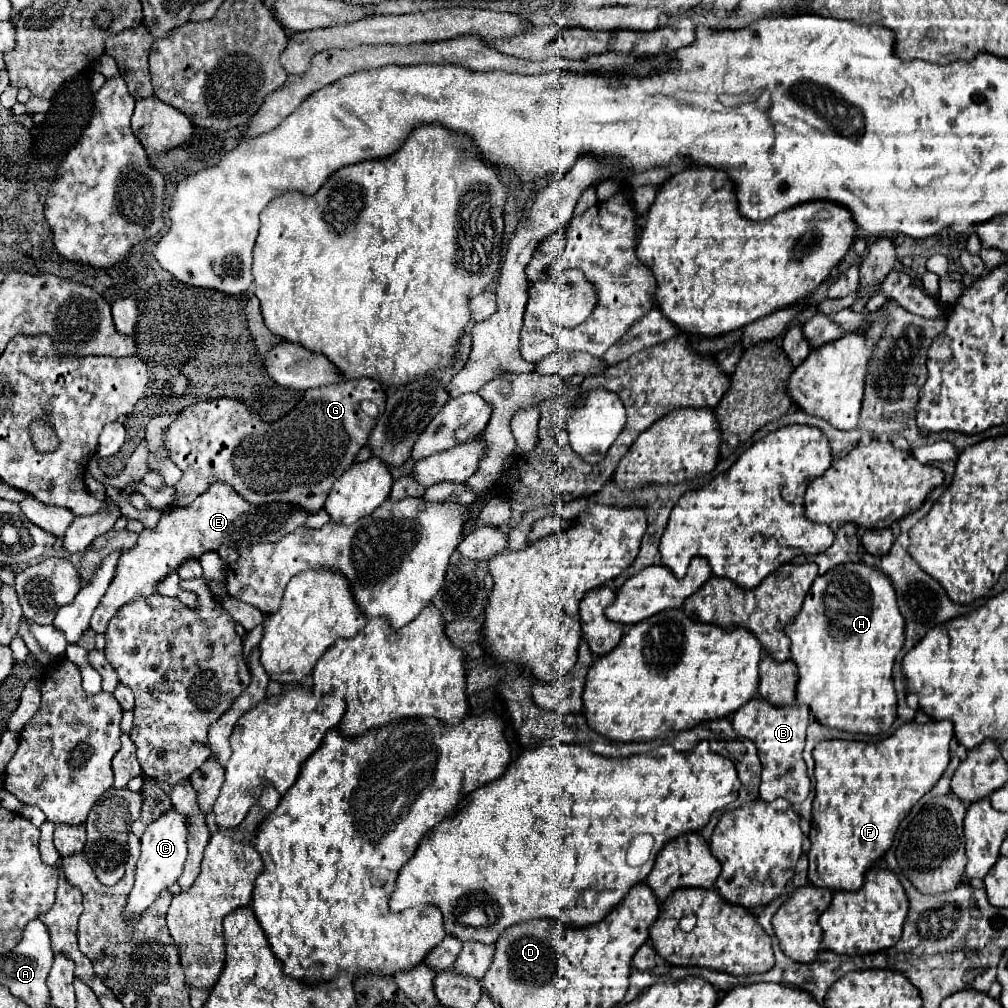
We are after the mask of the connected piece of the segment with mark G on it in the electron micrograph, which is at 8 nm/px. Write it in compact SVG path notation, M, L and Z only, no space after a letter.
M356 378L324 388L306 390L298 406L282 420L272 424L254 418L254 414L240 400L234 398L216 398L192 404L180 412L180 416L170 424L166 432L166 448L170 452L170 460L182 470L182 478L174 486L174 506L182 508L186 504L192 504L202 492L208 490L210 484L224 482L230 484L244 500L254 506L264 506L270 502L290 502L314 514L324 508L332 484L344 470L352 466L356 454L366 444L372 428L384 412L384 402L386 392L380 388L378 382L370 378Z

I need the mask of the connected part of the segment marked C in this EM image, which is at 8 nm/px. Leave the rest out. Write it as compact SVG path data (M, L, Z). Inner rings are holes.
M174 808L164 812L158 820L154 820L146 828L146 832L142 836L142 854L140 854L138 866L136 866L136 882L134 882L132 892L128 894L128 902L124 906L126 924L134 924L148 910L148 906L154 904L154 900L160 896L160 892L178 880L184 860L186 860L186 836L188 836L188 822Z

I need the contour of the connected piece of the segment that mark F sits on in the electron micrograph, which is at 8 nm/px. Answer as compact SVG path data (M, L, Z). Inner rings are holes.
M908 722L896 730L894 736L880 742L846 742L846 740L824 740L816 746L816 796L812 806L812 830L808 850L808 882L816 888L828 890L856 890L864 884L864 872L872 868L892 846L894 834L912 810L912 806L930 792L950 762L950 740L954 736L952 722Z

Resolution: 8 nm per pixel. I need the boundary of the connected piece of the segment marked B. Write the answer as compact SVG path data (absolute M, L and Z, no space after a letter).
M752 698L732 716L732 728L740 738L748 738L758 748L762 762L762 784L760 800L772 802L776 798L788 800L794 808L800 806L810 794L810 778L802 760L806 728L810 722L808 706L782 706L776 708L760 698Z

